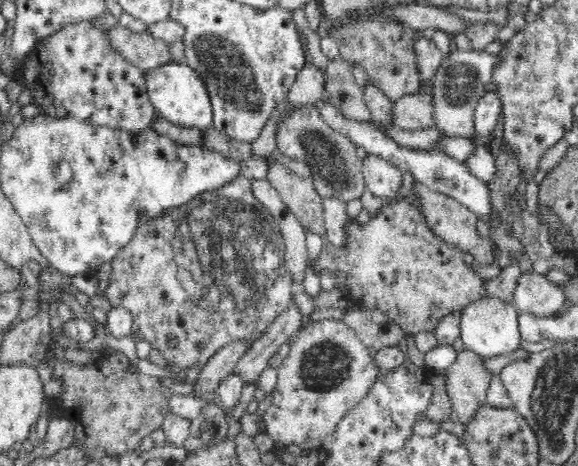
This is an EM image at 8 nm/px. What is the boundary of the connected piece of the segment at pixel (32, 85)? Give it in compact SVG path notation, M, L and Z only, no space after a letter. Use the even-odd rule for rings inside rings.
M93 16L61 24L59 30L41 36L33 42L31 50L20 62L19 80L25 88L29 88L35 104L43 116L55 119L79 119L97 127L109 127L129 132L138 132L149 127L158 116L150 101L144 67L139 67L127 60L122 52L117 52L110 43L110 29L97 28L91 24Z

